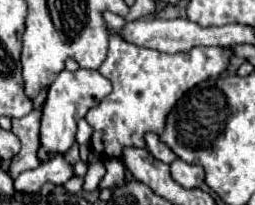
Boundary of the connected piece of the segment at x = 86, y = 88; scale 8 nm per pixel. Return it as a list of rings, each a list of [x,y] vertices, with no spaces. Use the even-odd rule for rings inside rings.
[[[79,68],[75,72],[63,70],[49,86],[49,94],[41,120],[41,150],[39,158],[49,160],[55,154],[65,154],[75,144],[75,132],[79,118],[85,118],[89,108],[95,108],[111,92],[111,82],[99,74],[99,70]]]

